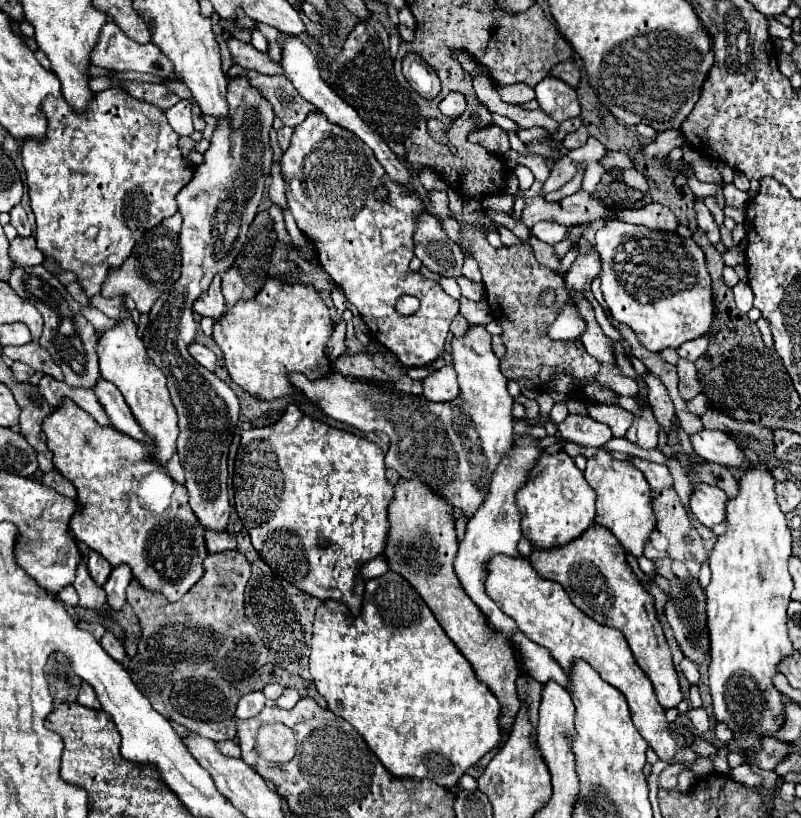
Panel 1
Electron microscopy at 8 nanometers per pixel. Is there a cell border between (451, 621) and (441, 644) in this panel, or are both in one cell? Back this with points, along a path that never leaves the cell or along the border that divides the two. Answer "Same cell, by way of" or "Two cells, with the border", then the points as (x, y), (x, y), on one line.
Two cells, with the border (421, 596), (442, 625), (442, 628), (446, 631), (446, 634), (450, 637), (450, 640), (464, 654), (473, 669)

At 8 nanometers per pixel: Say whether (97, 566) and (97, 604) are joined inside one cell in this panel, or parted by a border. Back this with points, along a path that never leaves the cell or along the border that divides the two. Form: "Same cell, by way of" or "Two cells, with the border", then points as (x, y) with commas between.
Two cells, with the border (85, 556), (87, 559), (86, 564), (88, 567), (88, 572), (90, 573), (92, 580), (94, 580), (94, 582), (96, 582), (98, 586), (103, 587)

